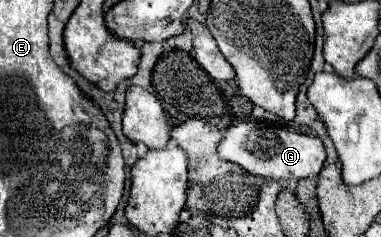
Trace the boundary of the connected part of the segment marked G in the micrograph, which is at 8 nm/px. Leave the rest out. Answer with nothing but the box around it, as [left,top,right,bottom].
[218,122,326,180]

